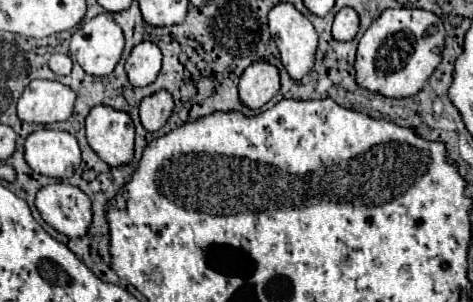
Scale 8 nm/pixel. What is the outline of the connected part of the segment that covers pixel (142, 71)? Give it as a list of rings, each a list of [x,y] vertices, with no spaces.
[[[140,42],[132,48],[132,54],[126,60],[126,74],[132,86],[146,86],[154,82],[162,66],[162,52],[154,42]]]

